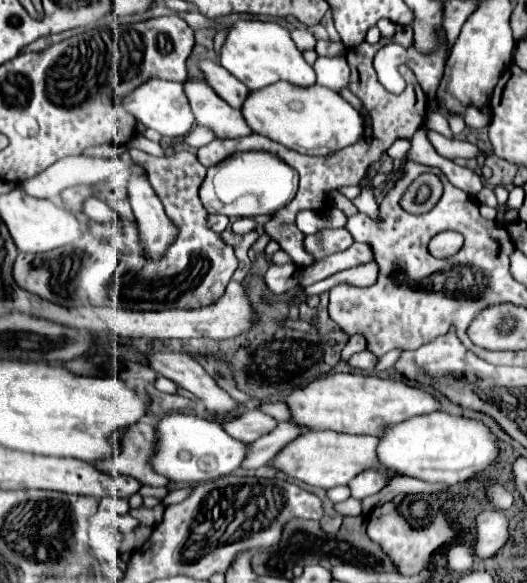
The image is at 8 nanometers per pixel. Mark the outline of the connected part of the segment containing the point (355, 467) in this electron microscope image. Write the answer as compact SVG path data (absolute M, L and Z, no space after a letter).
M304 430L298 438L288 442L268 462L268 466L284 472L288 478L296 478L308 486L328 490L340 484L348 484L366 468L376 468L376 444L376 436L352 436L342 432L336 434L332 430Z

